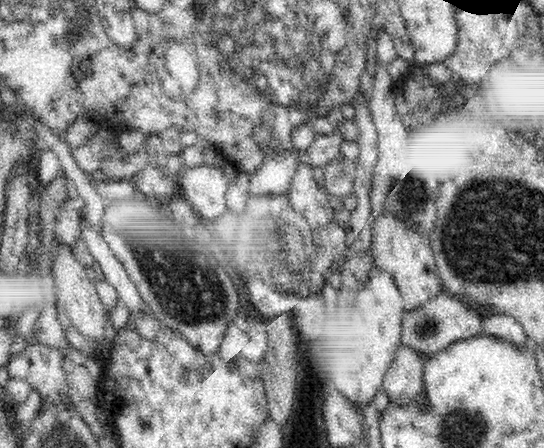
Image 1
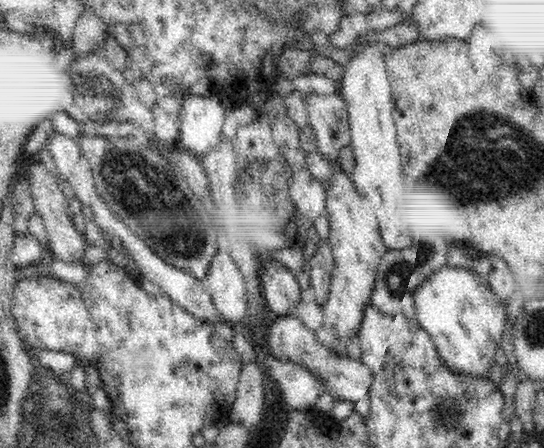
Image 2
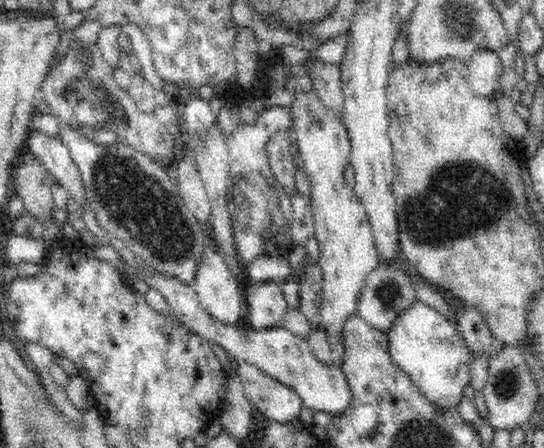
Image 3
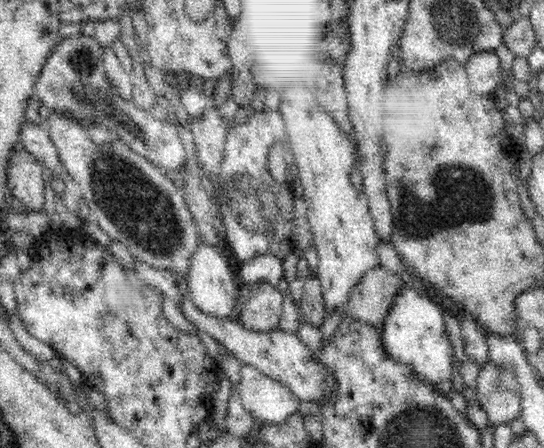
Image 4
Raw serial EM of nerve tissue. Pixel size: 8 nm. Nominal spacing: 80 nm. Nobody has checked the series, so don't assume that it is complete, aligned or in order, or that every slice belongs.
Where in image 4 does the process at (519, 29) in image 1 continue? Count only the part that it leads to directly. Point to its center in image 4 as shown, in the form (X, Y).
(448, 21)

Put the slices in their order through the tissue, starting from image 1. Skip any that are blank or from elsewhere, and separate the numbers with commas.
1, 2, 3, 4

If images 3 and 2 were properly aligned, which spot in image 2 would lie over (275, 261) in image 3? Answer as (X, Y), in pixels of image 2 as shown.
(282, 248)

